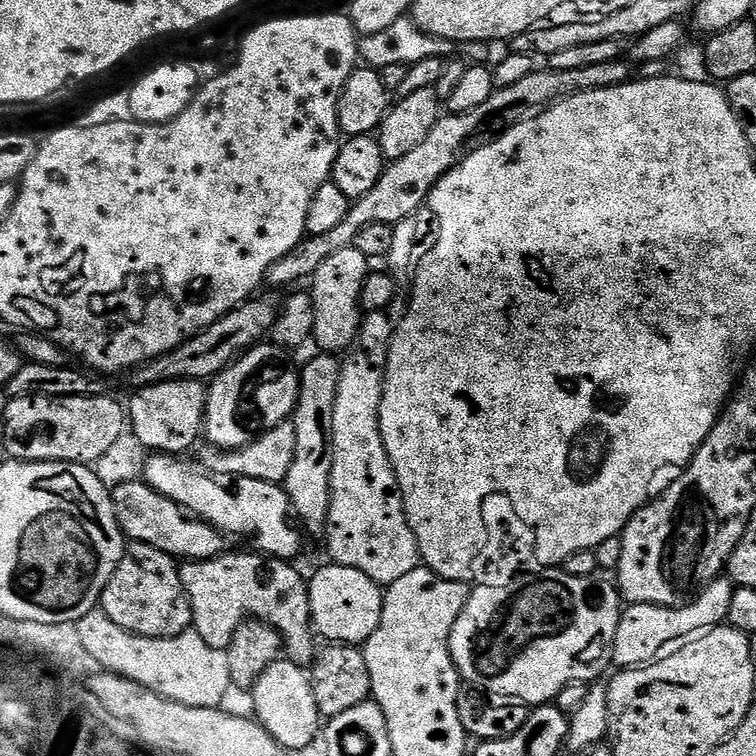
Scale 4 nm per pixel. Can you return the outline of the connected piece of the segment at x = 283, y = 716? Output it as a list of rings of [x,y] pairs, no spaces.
[[[287,658],[275,660],[270,670],[258,678],[250,696],[256,703],[255,719],[279,742],[281,748],[308,748],[315,740],[317,743],[322,732],[322,717],[318,702],[314,702],[312,677],[301,665]]]

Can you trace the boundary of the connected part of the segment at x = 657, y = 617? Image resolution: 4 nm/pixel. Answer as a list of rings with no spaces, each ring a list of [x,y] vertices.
[[[717,578],[707,588],[703,589],[695,599],[683,604],[681,608],[667,608],[653,604],[628,604],[621,611],[618,634],[614,634],[612,664],[620,670],[651,664],[669,646],[675,645],[677,642],[687,641],[709,628],[721,627],[728,618],[733,587],[731,580]]]

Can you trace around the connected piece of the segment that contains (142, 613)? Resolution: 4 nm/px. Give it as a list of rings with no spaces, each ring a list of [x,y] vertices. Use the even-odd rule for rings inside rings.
[[[129,543],[110,582],[100,595],[99,608],[114,626],[122,626],[135,636],[161,640],[174,638],[192,628],[192,607],[182,586],[180,564],[149,544]]]

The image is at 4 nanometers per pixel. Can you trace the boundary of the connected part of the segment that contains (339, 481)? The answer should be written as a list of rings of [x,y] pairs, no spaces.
[[[387,311],[369,312],[361,319],[360,335],[347,355],[343,357],[340,366],[340,381],[338,382],[338,394],[334,402],[334,426],[332,427],[332,469],[330,470],[332,501],[330,502],[330,510],[328,511],[328,527],[326,529],[328,552],[332,555],[329,556],[331,563],[341,564],[354,570],[362,570],[362,574],[366,574],[366,578],[370,578],[381,586],[398,582],[398,578],[403,578],[404,575],[410,574],[410,570],[419,568],[422,564],[420,547],[408,525],[408,519],[404,513],[404,499],[400,496],[400,487],[396,481],[396,475],[392,469],[390,458],[386,454],[386,446],[382,442],[382,434],[380,433],[380,403],[382,402],[382,394],[384,393],[384,367],[388,364],[388,349],[385,346],[392,340],[392,333],[394,331],[394,320],[391,320],[388,315],[389,313]]]

